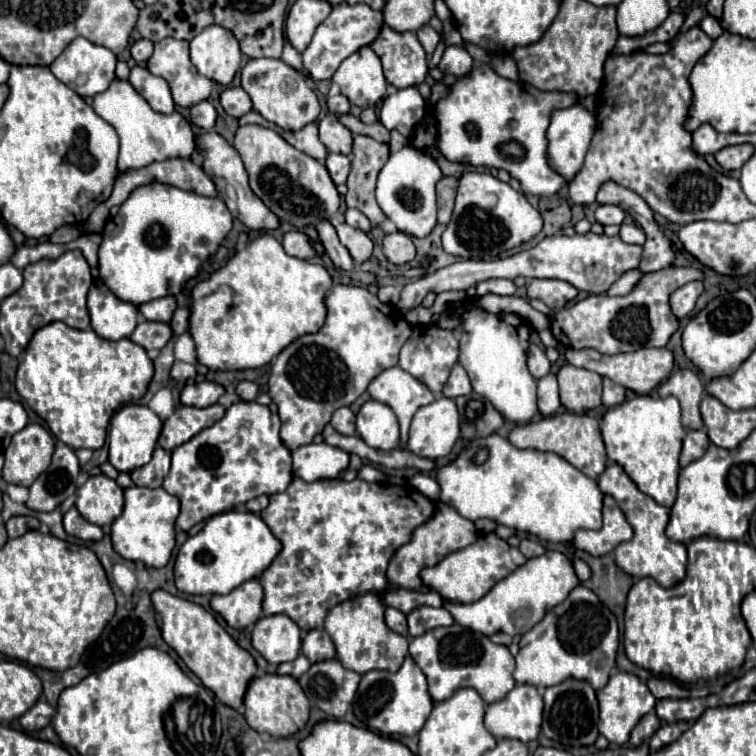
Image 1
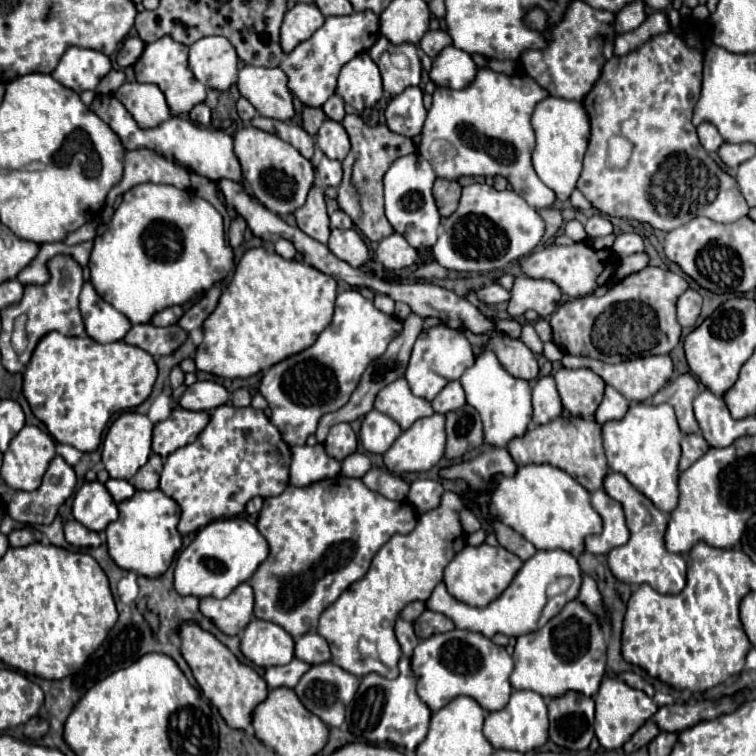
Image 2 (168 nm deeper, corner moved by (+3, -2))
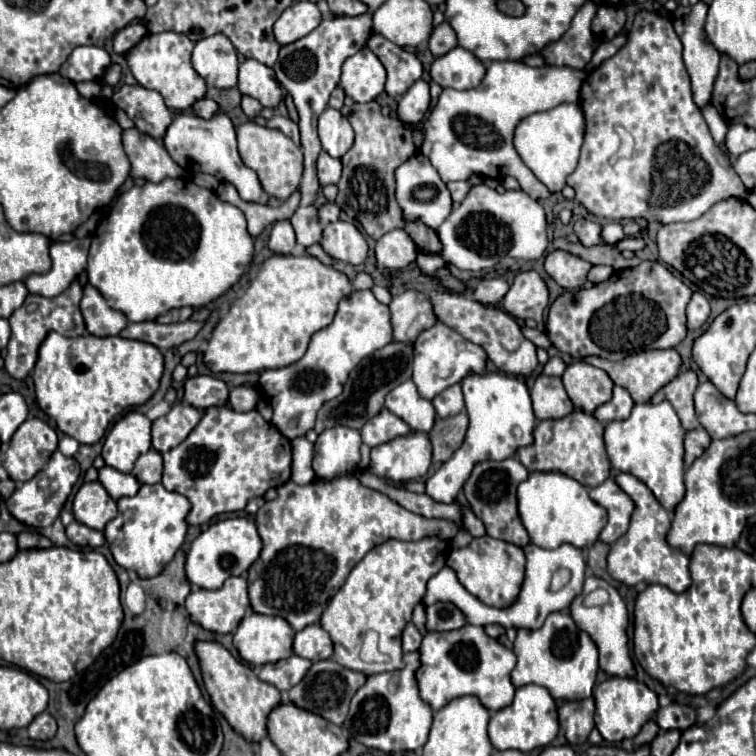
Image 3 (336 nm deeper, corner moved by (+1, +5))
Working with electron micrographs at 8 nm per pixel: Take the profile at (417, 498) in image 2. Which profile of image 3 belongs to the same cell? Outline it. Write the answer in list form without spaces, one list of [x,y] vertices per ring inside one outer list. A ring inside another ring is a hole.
[[[482,372],[468,374],[460,384],[470,416],[470,426],[460,450],[456,450],[456,454],[452,454],[452,458],[426,480],[426,494],[436,502],[454,502],[458,490],[468,480],[474,464],[484,460],[510,458],[514,456],[516,448],[532,444],[532,430],[536,426],[530,392],[522,378],[506,376],[502,372]]]

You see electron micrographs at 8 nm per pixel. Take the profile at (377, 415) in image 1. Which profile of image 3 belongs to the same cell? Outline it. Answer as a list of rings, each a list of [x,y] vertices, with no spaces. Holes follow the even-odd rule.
[[[382,408],[374,418],[370,418],[364,424],[364,428],[360,432],[362,432],[362,442],[368,444],[370,448],[374,448],[374,446],[380,446],[384,442],[390,442],[392,438],[408,434],[410,428],[402,418],[394,416],[386,408]]]

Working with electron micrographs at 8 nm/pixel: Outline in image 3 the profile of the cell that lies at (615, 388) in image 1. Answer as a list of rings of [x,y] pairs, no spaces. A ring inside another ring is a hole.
[[[614,386],[614,394],[612,394],[612,400],[598,406],[594,416],[600,420],[600,422],[612,422],[612,420],[624,420],[630,416],[630,410],[632,410],[634,402],[630,398],[630,394],[622,388],[622,386]]]

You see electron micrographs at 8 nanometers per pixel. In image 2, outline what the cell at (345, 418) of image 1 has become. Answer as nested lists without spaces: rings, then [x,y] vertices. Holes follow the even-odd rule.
[[[338,423],[330,429],[326,441],[324,441],[326,453],[334,457],[336,461],[344,461],[348,455],[352,455],[358,447],[358,439],[348,423]]]

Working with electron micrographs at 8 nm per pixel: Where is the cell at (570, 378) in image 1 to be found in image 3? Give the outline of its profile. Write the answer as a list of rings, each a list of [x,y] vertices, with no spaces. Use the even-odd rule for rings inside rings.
[[[586,362],[568,364],[562,374],[564,388],[576,410],[594,414],[594,410],[612,398],[612,380],[610,376]]]

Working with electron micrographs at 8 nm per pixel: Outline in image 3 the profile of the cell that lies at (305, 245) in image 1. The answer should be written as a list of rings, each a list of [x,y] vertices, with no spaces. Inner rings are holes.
[[[288,220],[276,222],[272,232],[270,232],[270,240],[268,240],[270,250],[274,250],[276,254],[290,254],[296,248],[296,234],[294,228]]]

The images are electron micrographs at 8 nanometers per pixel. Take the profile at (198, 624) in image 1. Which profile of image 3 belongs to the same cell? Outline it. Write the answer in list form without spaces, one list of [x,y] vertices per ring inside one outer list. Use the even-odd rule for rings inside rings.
[[[196,642],[194,648],[196,648],[198,662],[200,662],[204,686],[210,694],[214,708],[244,738],[248,738],[252,742],[258,742],[260,738],[264,738],[266,736],[266,716],[270,714],[270,710],[274,706],[280,704],[280,700],[282,700],[280,692],[272,684],[262,682],[252,672],[250,666],[246,666],[244,662],[238,662],[222,644],[218,644],[218,642]]]

